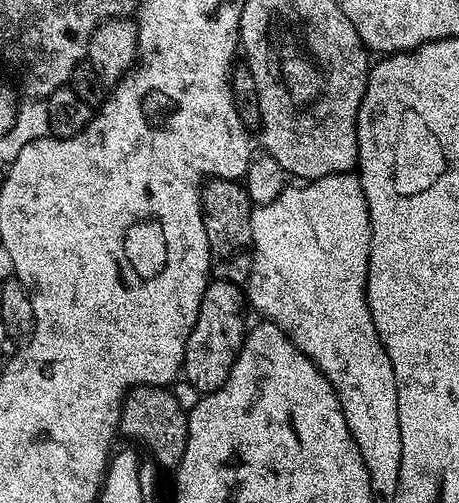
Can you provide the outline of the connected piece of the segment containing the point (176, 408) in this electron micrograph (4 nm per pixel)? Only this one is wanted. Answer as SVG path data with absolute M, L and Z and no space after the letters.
M140 384L131 388L122 401L122 413L118 419L121 435L131 436L154 451L153 463L159 469L177 469L184 458L184 446L188 442L188 412L180 406L169 387L161 384Z

